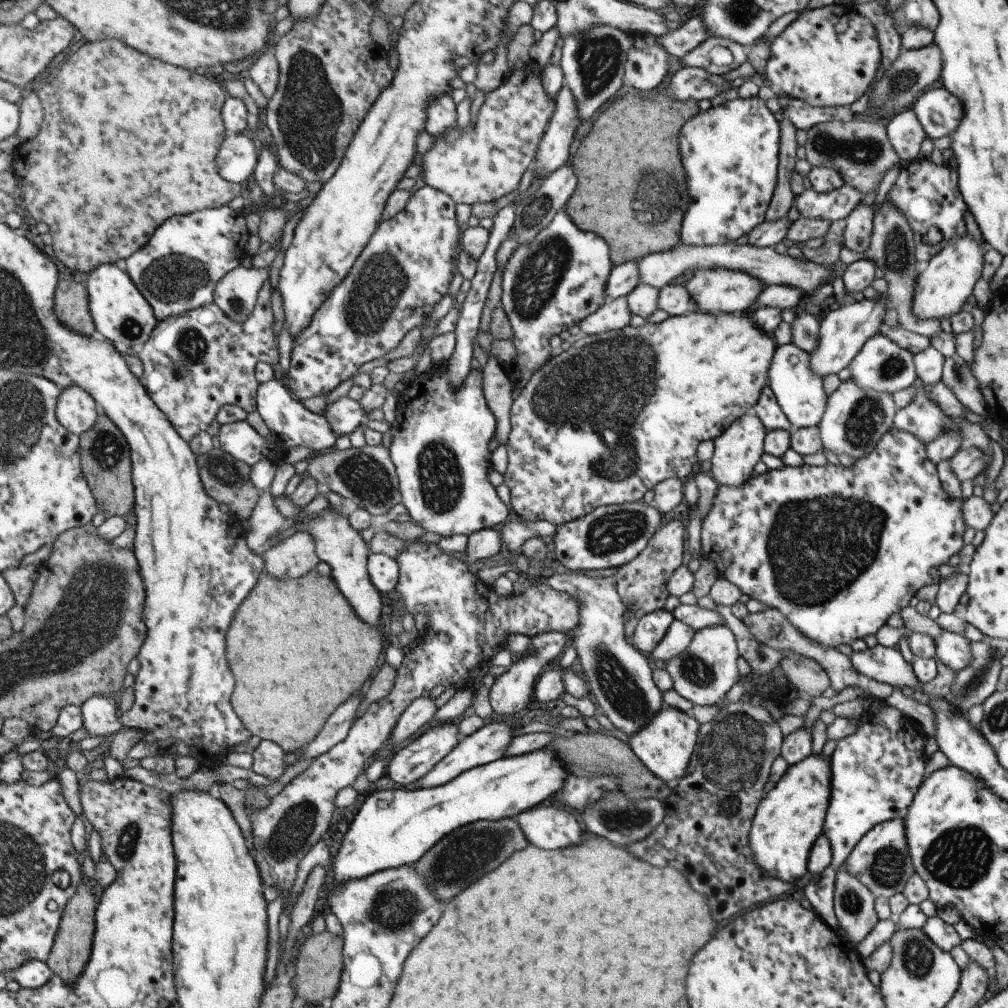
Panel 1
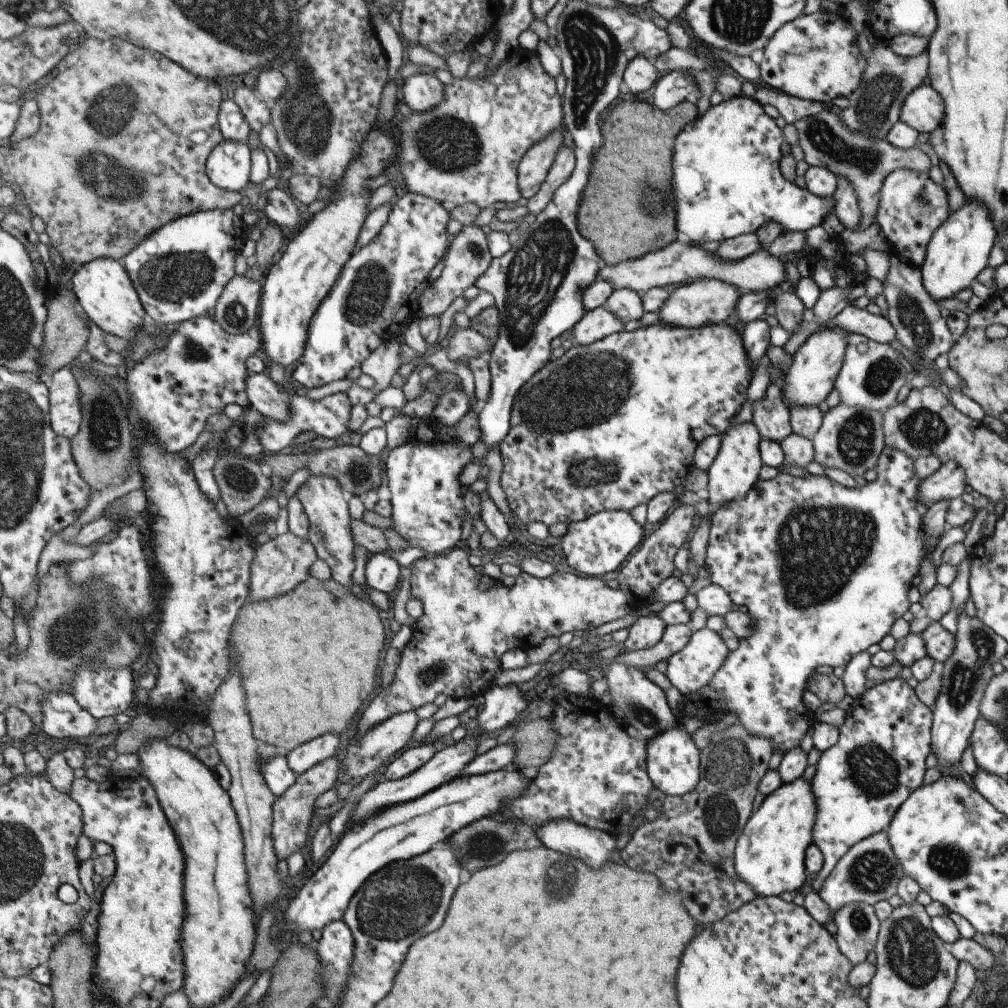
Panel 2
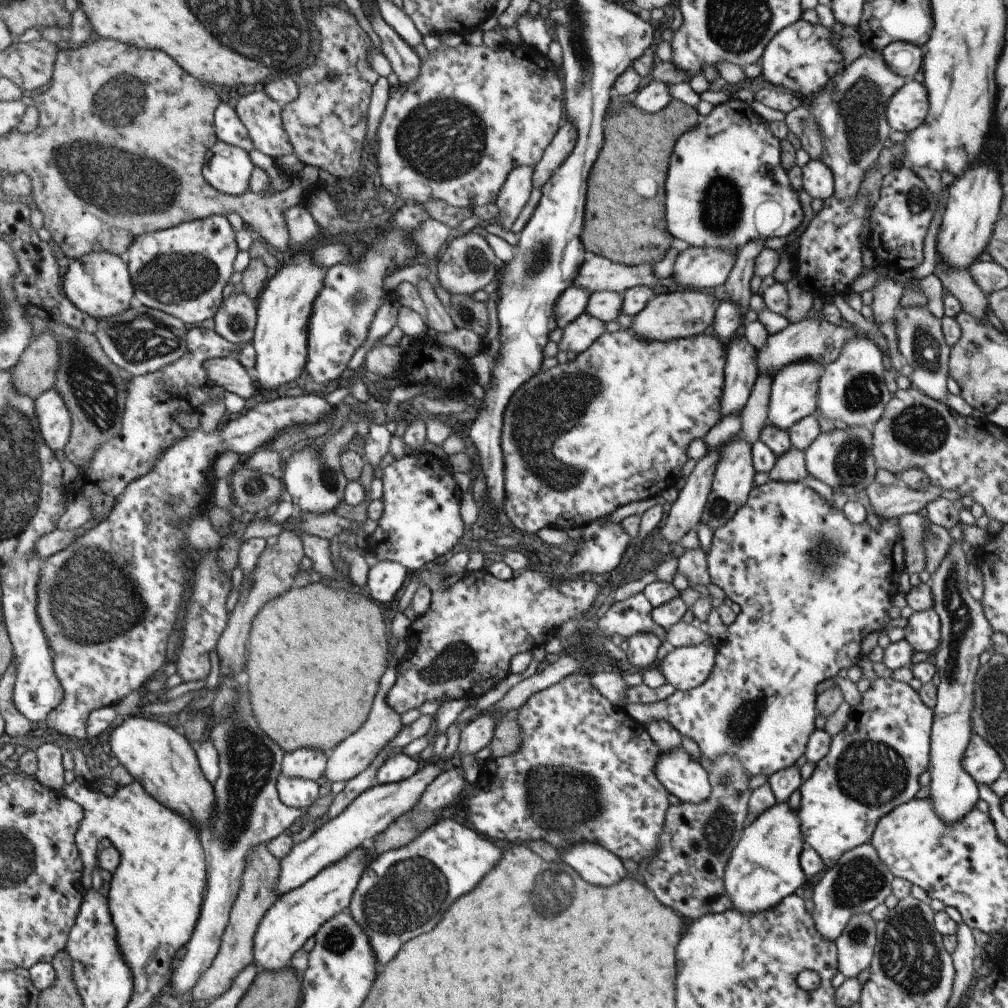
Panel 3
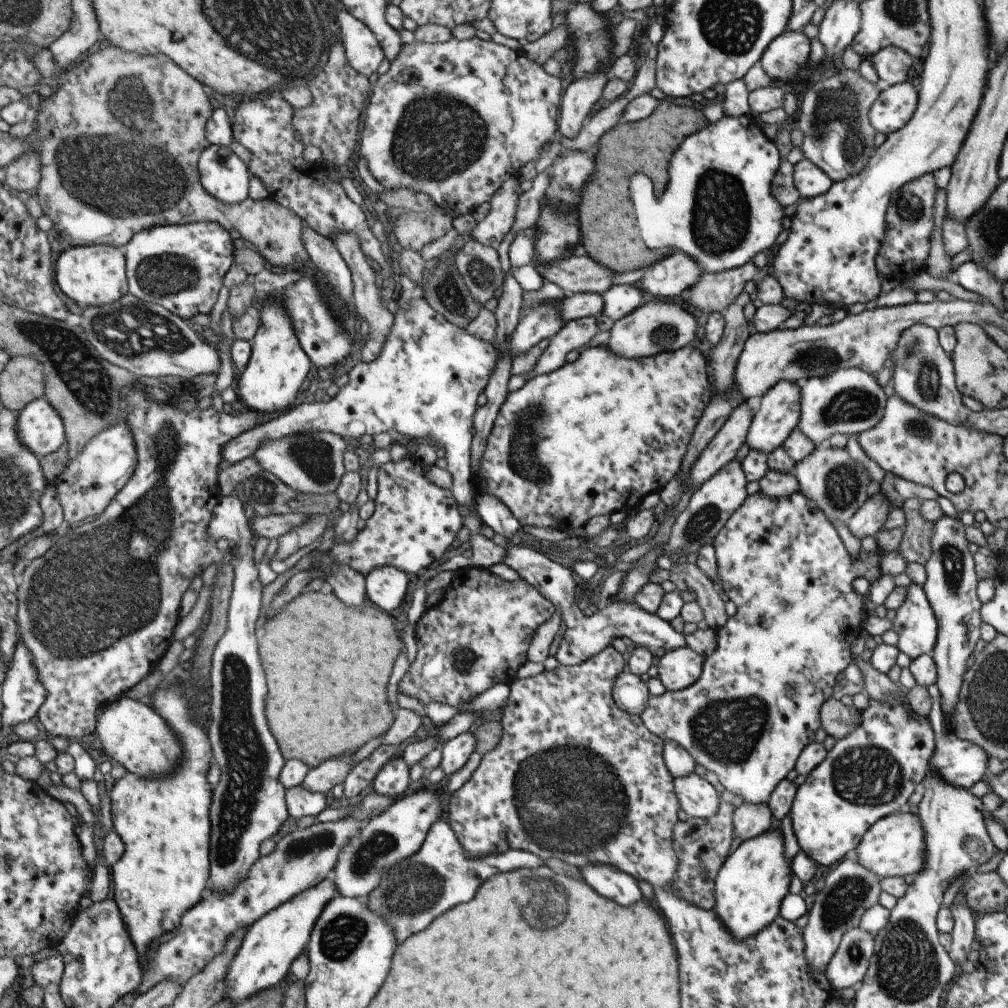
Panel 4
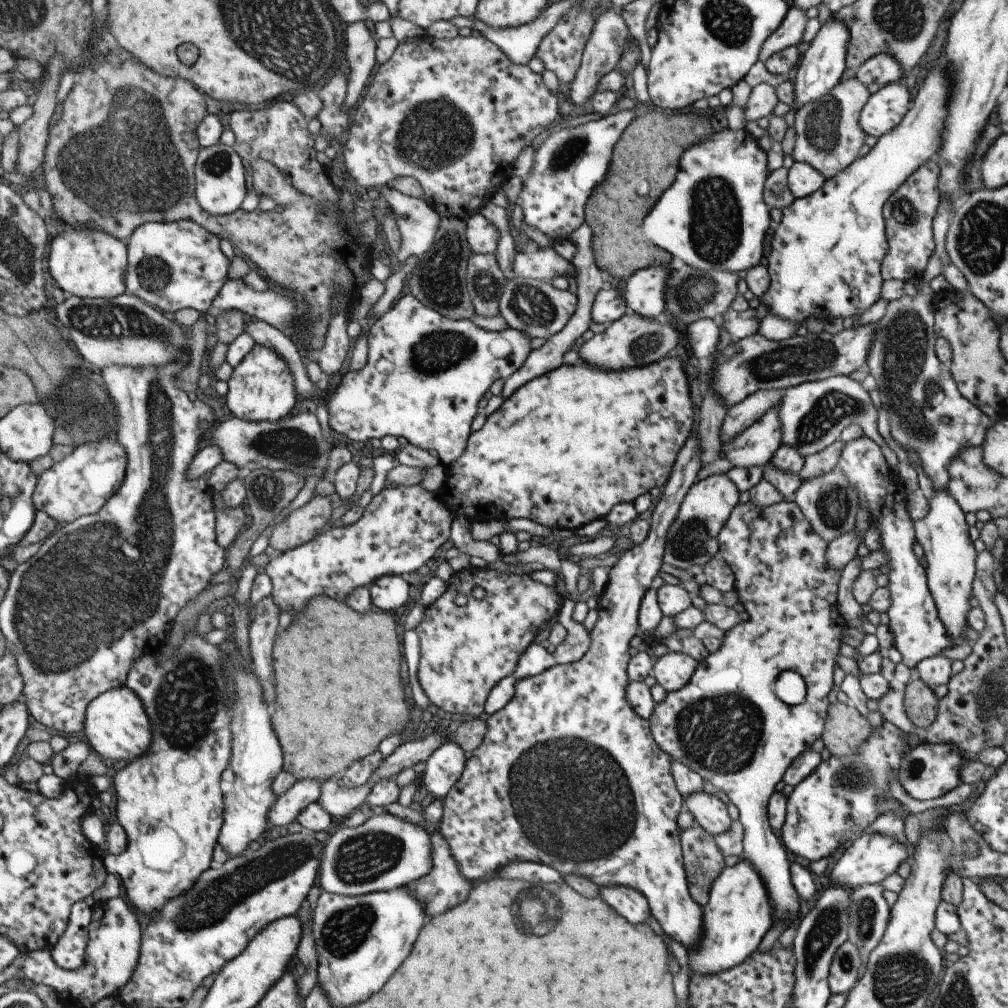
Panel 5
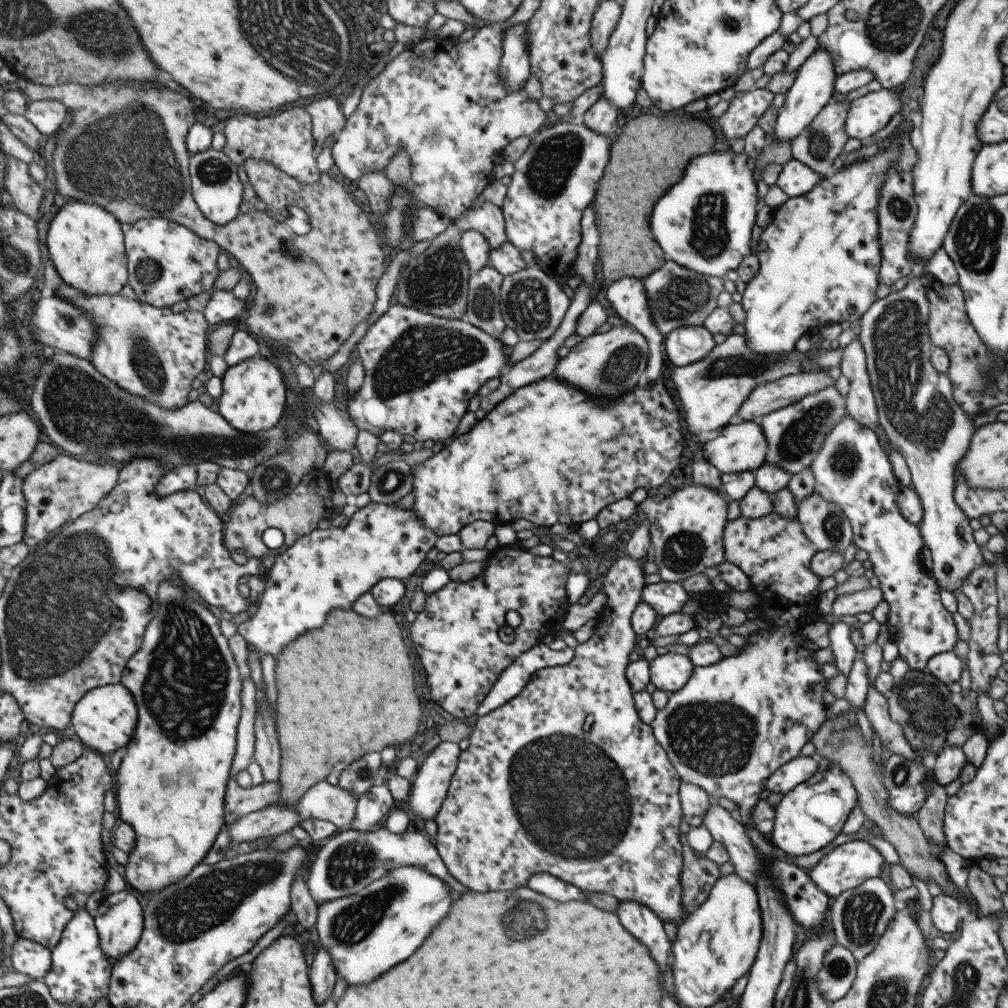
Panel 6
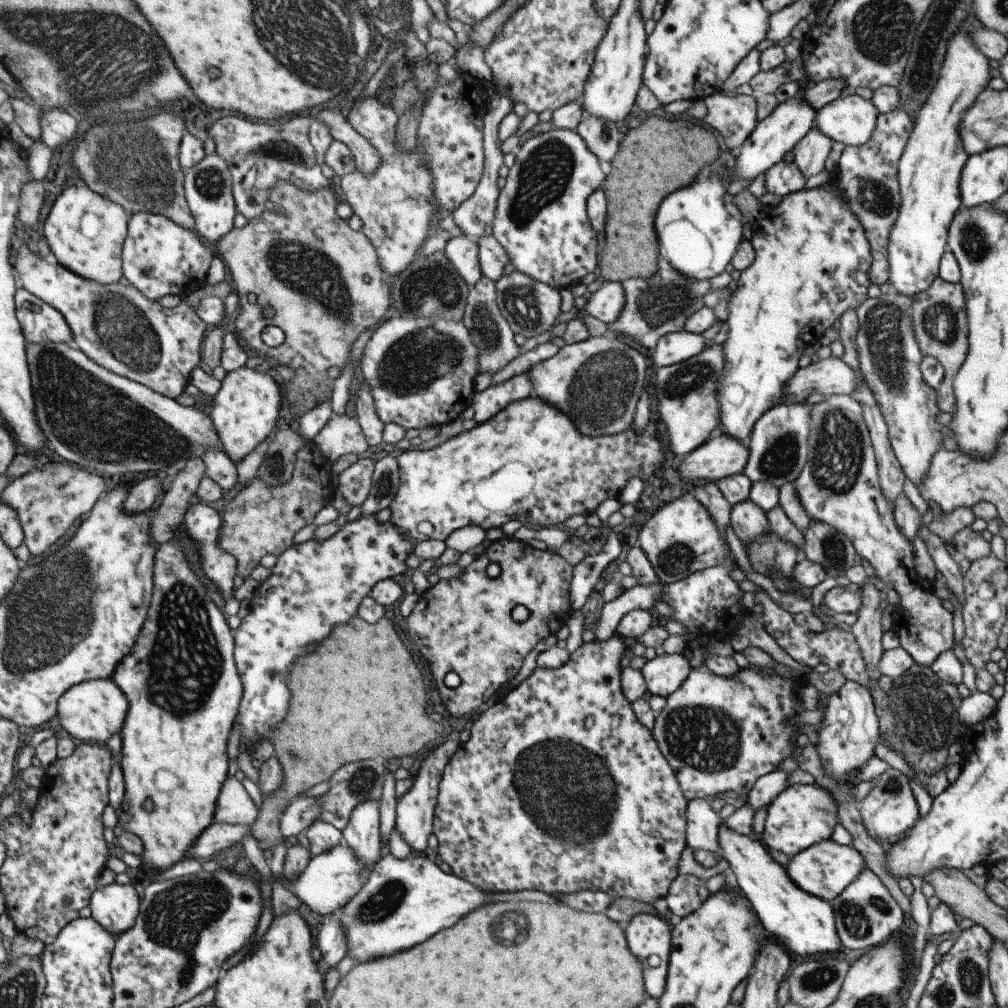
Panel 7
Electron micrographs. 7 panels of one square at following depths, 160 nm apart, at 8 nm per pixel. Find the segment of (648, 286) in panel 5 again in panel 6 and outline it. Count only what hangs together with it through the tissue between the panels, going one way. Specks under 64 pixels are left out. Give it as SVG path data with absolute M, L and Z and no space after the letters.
M621 277L619 280L612 281L610 285L605 294L611 308L615 310L621 320L625 320L627 325L640 332L648 344L645 381L653 383L660 377L659 373L663 365L661 360L663 338L651 318L642 279Z

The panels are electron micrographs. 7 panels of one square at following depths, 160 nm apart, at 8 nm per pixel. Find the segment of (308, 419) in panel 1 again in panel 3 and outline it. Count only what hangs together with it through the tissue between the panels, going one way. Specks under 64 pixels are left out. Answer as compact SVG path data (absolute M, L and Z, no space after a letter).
M234 356L210 358L203 364L207 378L243 400L251 401L259 396L258 386L250 371L245 370Z

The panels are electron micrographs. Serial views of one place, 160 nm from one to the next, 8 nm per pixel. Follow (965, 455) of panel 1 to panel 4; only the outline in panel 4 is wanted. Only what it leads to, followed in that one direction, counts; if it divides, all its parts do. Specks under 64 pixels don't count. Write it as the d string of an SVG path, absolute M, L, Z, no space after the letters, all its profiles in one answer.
M879 491L863 502L861 508L847 520L845 526L849 529L850 534L858 540L866 536L874 538L883 526L891 506L889 500L885 498L885 494Z

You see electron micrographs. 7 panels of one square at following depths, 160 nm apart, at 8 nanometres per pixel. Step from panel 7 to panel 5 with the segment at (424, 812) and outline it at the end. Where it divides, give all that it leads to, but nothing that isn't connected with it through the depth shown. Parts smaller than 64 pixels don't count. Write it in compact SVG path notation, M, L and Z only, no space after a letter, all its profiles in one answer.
M453 740L445 741L439 745L424 762L424 771L422 772L422 781L420 784L425 787L427 793L432 794L433 799L441 799L447 794L447 791L455 784L464 767L464 750Z

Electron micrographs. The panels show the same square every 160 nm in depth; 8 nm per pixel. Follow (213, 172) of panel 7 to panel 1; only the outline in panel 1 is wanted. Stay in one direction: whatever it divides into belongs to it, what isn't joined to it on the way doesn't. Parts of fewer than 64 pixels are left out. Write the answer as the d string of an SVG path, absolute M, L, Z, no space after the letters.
M226 134L215 157L221 178L244 184L252 176L258 159L255 146L245 134Z

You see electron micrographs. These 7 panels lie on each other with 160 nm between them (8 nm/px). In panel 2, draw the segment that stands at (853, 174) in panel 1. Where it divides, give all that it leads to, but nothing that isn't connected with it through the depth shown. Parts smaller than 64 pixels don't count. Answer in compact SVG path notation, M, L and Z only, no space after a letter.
M823 109L813 116L802 118L794 124L798 134L798 145L803 151L804 161L809 167L825 167L836 177L843 177L855 193L859 210L860 225L856 230L867 228L876 213L883 179L895 169L912 169L927 173L929 157L917 147L903 150L891 146L886 138L874 137L852 131L841 122L833 110Z

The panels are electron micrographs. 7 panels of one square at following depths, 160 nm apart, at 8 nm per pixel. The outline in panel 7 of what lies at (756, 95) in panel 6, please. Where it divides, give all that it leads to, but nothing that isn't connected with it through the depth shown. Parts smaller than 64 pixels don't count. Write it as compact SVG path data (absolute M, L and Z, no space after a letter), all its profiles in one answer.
M716 93L702 101L707 110L703 116L705 124L721 135L727 149L739 150L757 122L755 97Z

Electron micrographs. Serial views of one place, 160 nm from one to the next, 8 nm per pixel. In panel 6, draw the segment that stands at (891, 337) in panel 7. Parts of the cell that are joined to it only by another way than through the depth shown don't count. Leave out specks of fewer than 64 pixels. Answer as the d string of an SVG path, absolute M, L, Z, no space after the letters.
M913 273L906 286L897 292L889 293L873 304L857 320L860 325L858 341L864 350L866 369L870 378L870 387L875 399L878 424L886 434L890 446L903 457L909 469L913 490L918 496L922 508L922 517L918 522L918 531L923 546L929 549L932 567L929 574L939 589L952 593L959 589L965 577L977 567L987 564L981 557L978 544L972 537L968 518L954 501L954 471L956 463L968 451L970 438L975 428L973 418L963 412L953 400L952 388L947 374L937 372L930 362L932 344L928 335L928 300L925 278Z

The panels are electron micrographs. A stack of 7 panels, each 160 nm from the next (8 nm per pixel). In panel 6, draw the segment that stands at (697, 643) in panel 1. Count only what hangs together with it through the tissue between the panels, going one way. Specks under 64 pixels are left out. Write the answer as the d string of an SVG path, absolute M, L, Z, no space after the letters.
M666 653L656 656L650 664L650 682L656 689L672 693L679 690L692 675L694 664L687 655Z

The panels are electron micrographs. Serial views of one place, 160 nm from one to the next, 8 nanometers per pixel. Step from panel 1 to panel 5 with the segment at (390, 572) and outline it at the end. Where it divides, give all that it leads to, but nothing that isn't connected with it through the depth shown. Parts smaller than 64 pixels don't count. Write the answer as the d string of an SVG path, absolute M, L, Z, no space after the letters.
M383 575L368 586L374 608L391 612L407 602L409 586L400 575Z

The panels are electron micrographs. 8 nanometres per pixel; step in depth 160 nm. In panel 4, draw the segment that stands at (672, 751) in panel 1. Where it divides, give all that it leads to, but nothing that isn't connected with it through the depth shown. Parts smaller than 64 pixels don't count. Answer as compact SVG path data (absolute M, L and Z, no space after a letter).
M691 771L682 777L672 777L672 785L679 806L687 817L707 818L715 814L719 794L705 778Z

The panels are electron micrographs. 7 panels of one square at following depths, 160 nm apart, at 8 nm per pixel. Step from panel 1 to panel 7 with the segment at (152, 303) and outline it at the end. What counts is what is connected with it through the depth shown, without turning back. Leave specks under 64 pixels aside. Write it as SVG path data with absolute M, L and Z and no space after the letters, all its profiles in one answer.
M135 213L128 217L122 244L122 275L147 300L158 301L165 295L185 298L203 287L214 255L214 247L203 241L195 230L180 227L163 215Z

